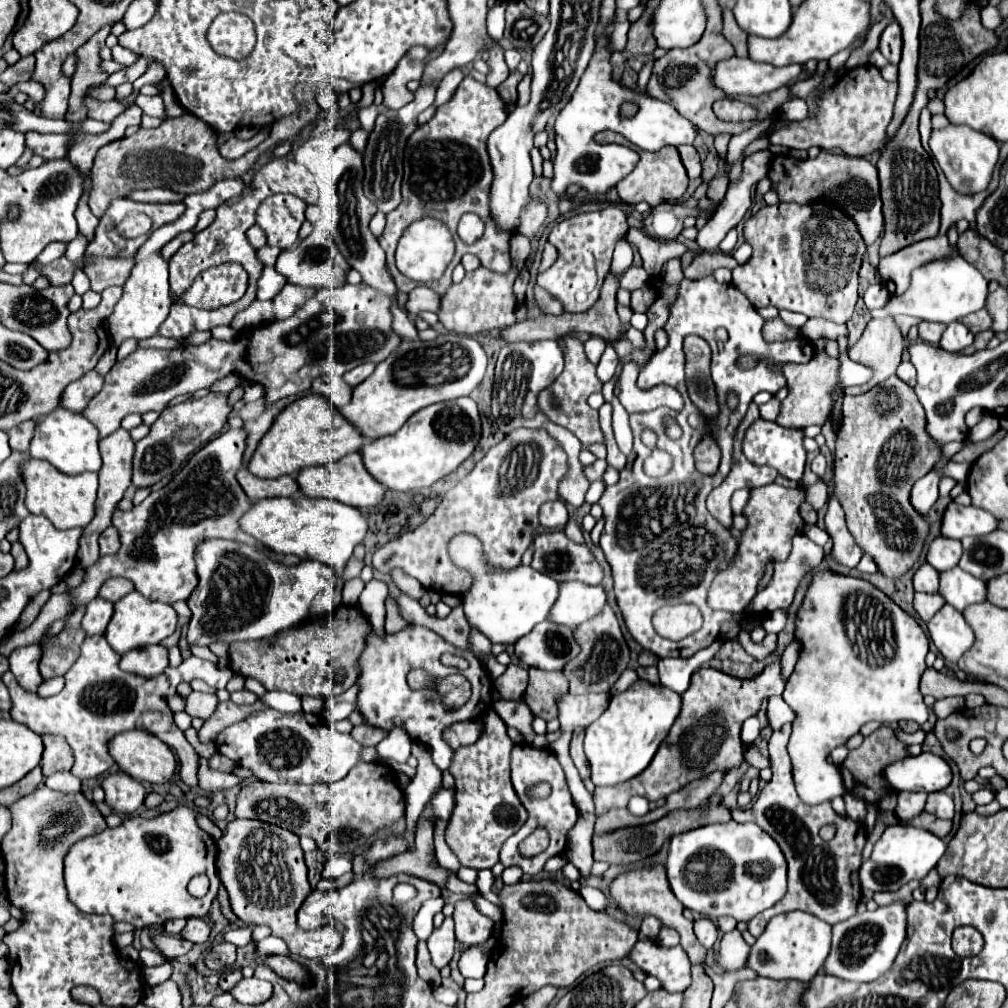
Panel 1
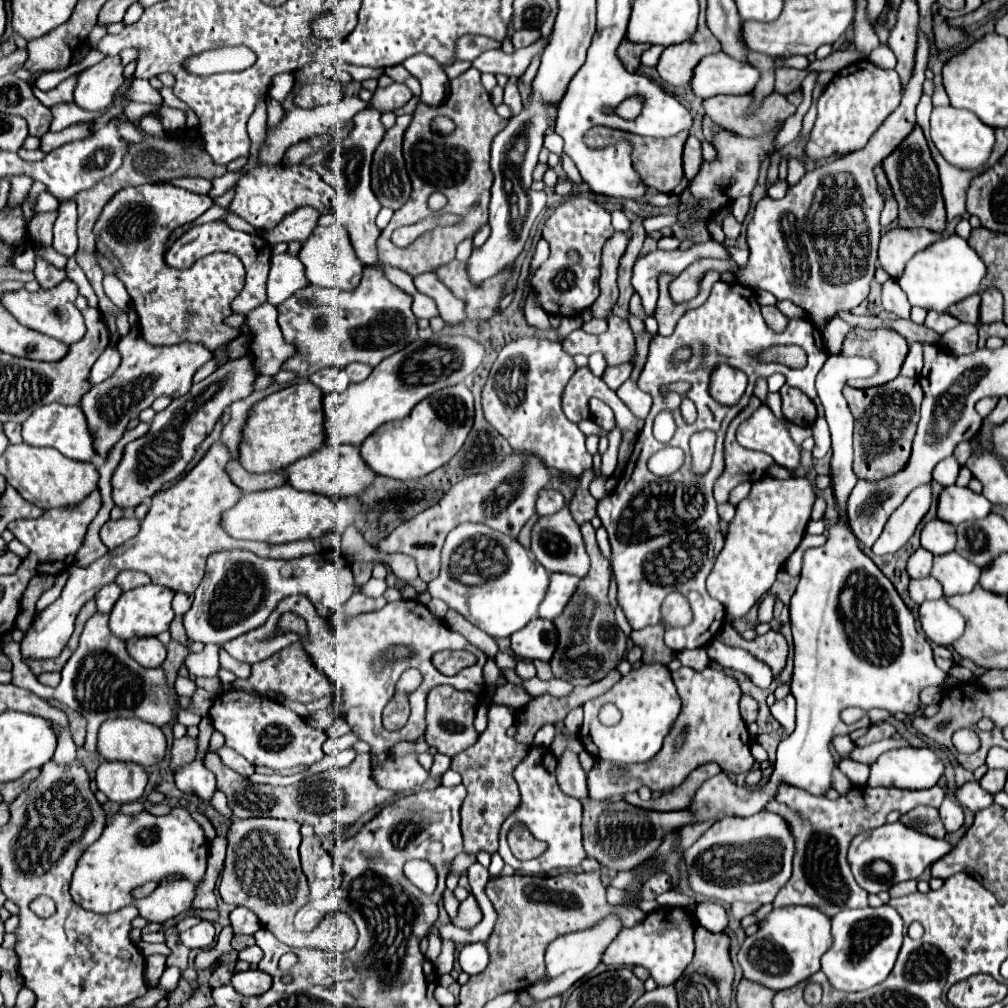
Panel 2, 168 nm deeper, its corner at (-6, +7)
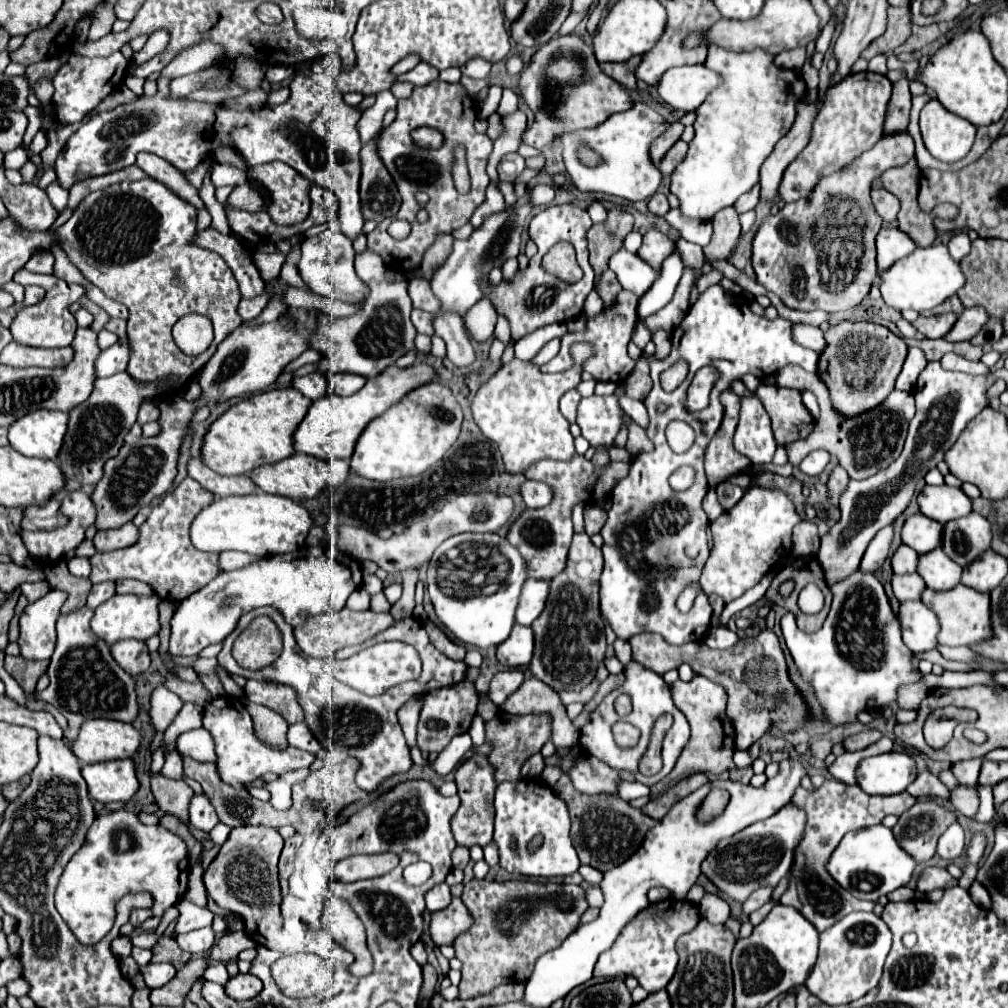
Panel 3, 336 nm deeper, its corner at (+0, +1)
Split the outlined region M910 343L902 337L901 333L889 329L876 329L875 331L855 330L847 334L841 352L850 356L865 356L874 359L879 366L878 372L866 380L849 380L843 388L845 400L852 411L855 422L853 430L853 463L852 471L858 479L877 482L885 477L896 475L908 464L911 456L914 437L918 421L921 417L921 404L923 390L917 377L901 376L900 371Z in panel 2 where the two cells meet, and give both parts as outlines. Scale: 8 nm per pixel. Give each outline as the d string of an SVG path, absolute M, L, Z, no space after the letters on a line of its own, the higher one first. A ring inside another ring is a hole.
M876 329L875 331L866 330L855 330L847 334L847 338L844 340L841 352L844 355L850 356L865 356L870 359L874 359L879 366L878 372L871 378L866 378L866 380L849 380L847 385L856 387L858 389L865 389L871 387L878 387L887 382L891 382L893 378L900 375L901 367L908 355L910 343L902 337L901 333L895 332L889 329Z
M898 375L891 382L878 387L858 389L846 385L843 388L845 400L852 411L855 422L853 430L853 463L852 471L858 479L877 482L885 477L896 475L908 464L911 456L914 437L917 431L918 421L921 417L921 404L923 401L923 390L917 377L906 377Z

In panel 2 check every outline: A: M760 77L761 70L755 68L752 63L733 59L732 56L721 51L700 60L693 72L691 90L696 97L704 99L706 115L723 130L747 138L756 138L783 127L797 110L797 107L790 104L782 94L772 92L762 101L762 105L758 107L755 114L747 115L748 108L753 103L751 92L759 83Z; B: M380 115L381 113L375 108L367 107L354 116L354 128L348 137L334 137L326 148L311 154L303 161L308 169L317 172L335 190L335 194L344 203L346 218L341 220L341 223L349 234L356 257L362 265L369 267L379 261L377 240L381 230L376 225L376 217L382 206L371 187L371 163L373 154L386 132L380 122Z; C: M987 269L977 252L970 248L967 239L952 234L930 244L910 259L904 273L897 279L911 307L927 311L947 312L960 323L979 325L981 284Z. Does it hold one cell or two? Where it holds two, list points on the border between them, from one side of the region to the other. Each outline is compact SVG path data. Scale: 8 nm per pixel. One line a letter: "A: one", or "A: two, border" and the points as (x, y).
A: two, border (750, 95), (718, 94), (704, 99)
B: one
C: two, border (980, 295), (972, 294), (952, 304), (946, 311)

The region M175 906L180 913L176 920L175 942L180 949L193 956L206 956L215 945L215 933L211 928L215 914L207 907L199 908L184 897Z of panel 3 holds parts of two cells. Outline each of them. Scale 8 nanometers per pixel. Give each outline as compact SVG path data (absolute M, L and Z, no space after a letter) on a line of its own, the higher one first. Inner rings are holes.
M184 897L179 899L175 906L180 913L178 920L176 920L175 935L211 927L215 914L212 914L207 907L199 908Z
M211 927L186 932L186 934L175 935L175 942L180 949L192 953L193 956L209 953L215 945L215 933Z

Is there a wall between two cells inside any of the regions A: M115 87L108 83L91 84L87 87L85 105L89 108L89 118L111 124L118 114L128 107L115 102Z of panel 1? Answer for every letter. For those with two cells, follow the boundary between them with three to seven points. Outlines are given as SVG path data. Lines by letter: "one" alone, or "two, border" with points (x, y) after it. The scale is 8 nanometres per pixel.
A: two, border (86, 97), (97, 101), (114, 100)

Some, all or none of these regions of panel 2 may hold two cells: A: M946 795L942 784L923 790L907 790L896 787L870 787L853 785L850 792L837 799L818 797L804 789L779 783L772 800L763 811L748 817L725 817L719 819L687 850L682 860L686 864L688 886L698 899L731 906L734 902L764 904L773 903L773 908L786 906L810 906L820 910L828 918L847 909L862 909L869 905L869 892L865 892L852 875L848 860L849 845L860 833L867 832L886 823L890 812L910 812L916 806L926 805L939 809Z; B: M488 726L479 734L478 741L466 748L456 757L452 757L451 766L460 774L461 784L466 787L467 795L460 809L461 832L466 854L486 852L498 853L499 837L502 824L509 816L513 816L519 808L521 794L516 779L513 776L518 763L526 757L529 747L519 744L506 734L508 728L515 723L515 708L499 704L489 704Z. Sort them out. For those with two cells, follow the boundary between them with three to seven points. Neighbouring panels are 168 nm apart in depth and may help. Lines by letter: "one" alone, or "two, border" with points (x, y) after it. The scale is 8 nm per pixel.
A: two, border (763, 811), (777, 813), (789, 827), (794, 842), (790, 877), (777, 892), (773, 902)
B: one

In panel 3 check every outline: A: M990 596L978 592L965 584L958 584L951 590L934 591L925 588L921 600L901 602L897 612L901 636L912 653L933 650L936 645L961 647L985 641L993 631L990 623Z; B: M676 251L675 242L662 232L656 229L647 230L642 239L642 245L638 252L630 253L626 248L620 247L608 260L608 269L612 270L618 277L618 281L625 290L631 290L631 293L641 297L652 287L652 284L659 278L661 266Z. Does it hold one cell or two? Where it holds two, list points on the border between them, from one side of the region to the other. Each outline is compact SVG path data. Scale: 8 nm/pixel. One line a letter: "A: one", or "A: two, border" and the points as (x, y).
A: two, border (920, 601), (937, 617), (939, 629), (936, 638), (938, 643)
B: two, border (635, 252), (641, 259), (659, 272)

